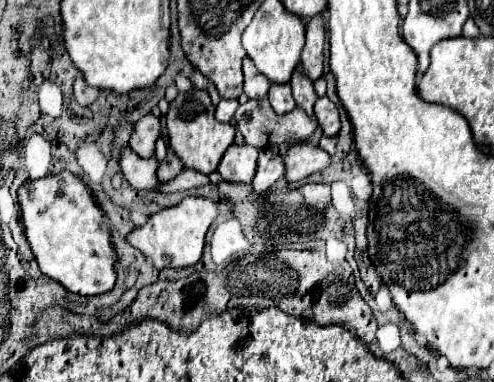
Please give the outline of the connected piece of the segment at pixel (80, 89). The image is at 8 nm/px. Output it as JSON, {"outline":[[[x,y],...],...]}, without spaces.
{"outline":[[[79,76],[75,80],[75,100],[81,104],[81,106],[91,106],[97,98],[99,98],[99,90],[97,88],[91,88],[85,84],[85,80]]]}

